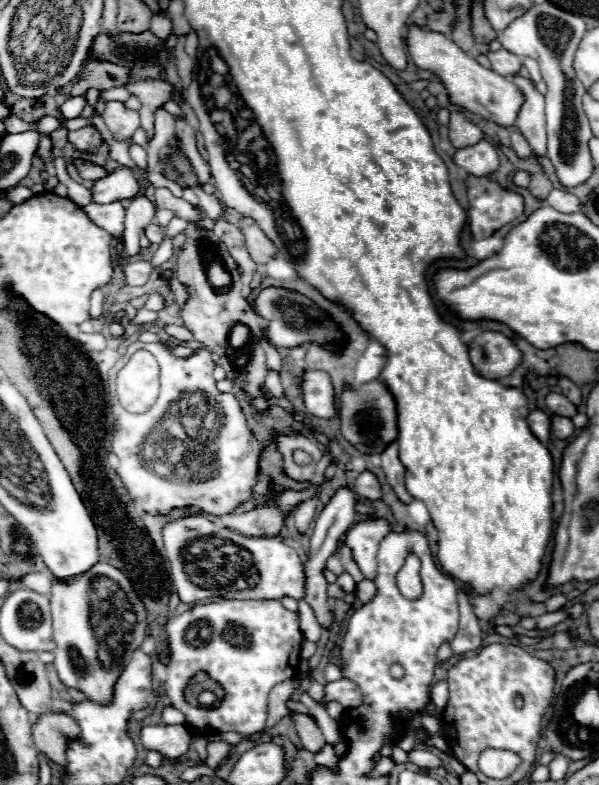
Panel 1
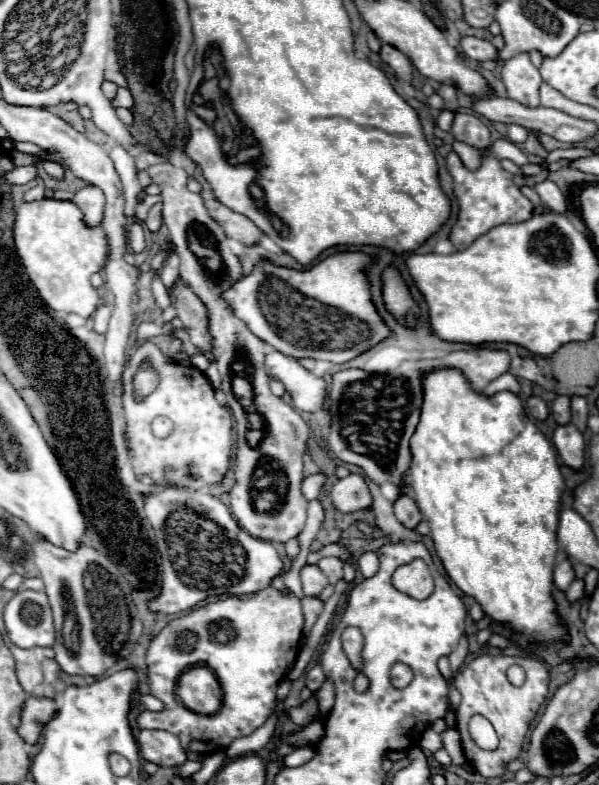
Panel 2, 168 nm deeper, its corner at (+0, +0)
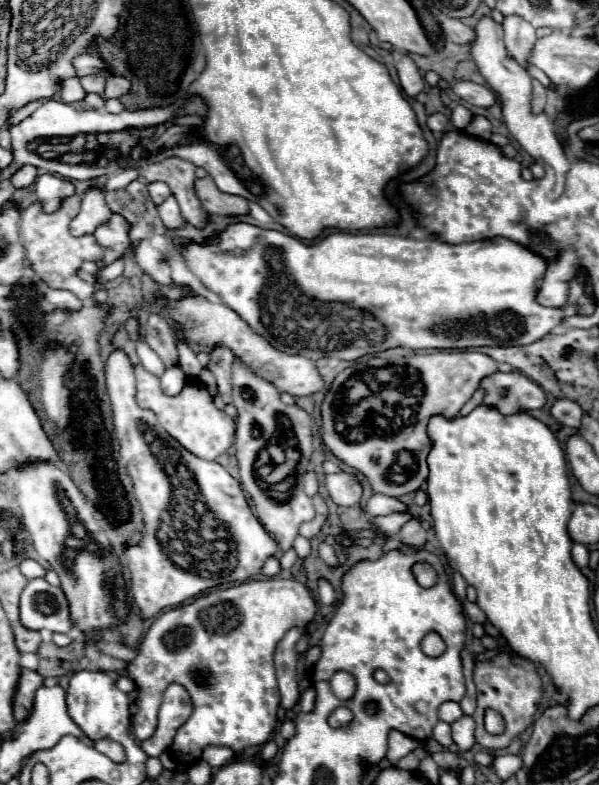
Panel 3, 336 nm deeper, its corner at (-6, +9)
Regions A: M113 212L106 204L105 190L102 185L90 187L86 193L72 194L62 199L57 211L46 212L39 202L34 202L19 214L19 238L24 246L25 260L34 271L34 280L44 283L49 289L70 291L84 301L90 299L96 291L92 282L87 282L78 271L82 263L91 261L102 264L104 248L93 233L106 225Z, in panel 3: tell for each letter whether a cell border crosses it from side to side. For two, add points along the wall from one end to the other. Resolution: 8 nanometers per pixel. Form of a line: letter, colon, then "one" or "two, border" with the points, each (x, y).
A: two, border (81, 195), (78, 211), (71, 218), (68, 229), (76, 236), (86, 233), (92, 234)

